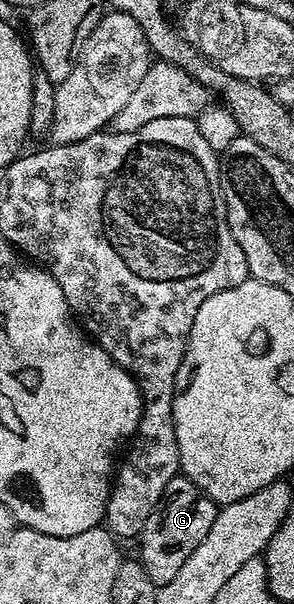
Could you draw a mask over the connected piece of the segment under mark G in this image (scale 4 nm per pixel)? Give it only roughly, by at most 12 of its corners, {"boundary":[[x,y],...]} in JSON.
{"boundary":[[174,476],[137,540],[156,586],[173,582],[216,504]]}

